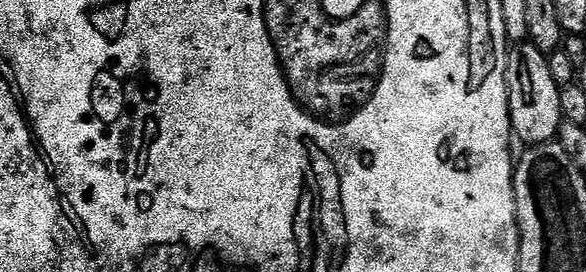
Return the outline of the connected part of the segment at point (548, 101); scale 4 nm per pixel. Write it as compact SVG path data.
M518 44L506 55L506 91L510 105L510 128L515 139L527 147L555 141L563 124L561 89L552 80L547 55L529 44Z

